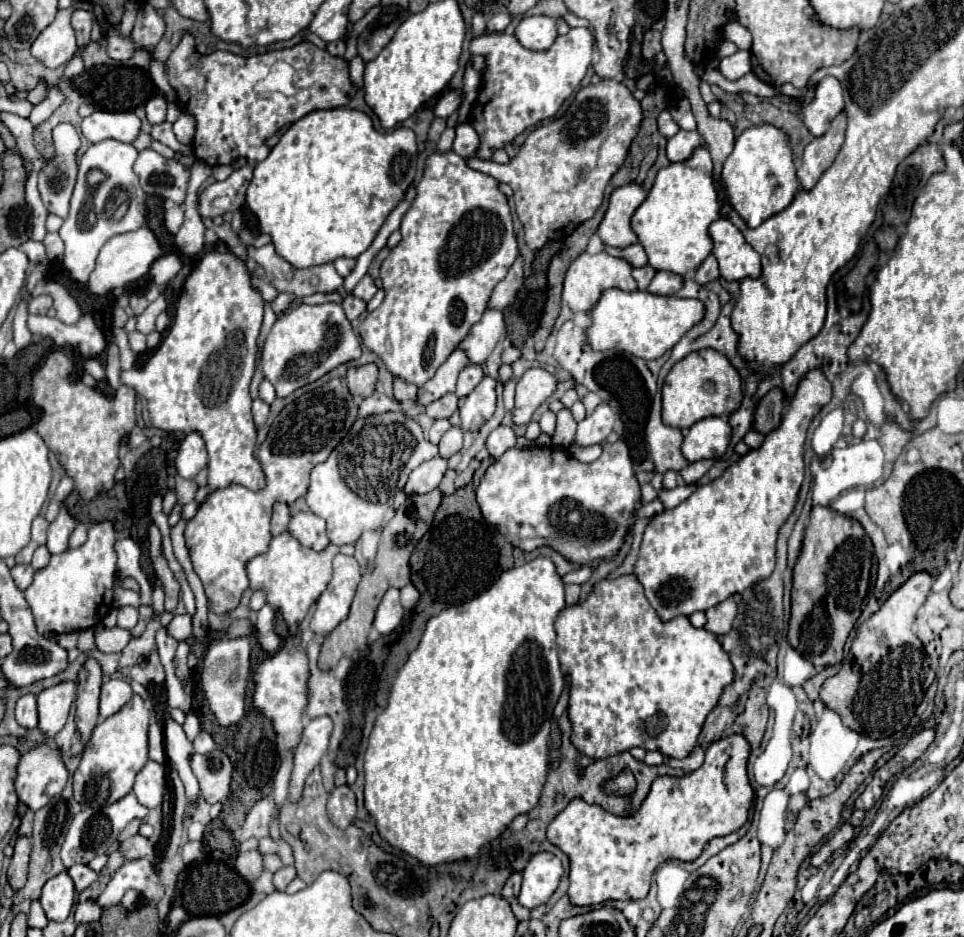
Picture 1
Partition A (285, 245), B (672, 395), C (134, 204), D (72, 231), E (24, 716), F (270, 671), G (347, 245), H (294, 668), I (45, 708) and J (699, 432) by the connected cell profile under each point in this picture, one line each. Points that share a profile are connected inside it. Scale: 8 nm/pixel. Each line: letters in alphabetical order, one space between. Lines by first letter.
A G
B
C D
E
F H
I
J

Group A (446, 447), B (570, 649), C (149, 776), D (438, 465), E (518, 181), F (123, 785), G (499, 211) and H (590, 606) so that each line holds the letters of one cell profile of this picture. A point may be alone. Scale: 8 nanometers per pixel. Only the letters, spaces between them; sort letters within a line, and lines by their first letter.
A
B H
C
D
E
F
G

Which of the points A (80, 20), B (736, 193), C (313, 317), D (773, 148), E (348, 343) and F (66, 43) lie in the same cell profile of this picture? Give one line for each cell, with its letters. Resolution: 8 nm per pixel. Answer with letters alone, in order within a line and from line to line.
A
B D
C E
F

